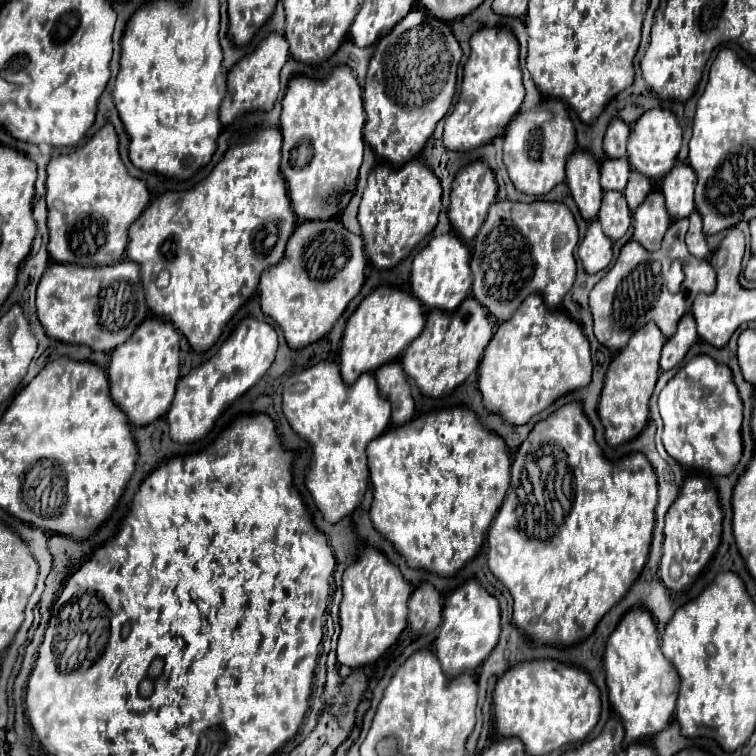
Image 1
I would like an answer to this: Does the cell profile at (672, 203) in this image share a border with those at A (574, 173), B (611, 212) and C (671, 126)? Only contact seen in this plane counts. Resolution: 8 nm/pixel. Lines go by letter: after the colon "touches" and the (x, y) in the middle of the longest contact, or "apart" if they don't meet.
A: apart
B: apart
C: touches (669, 171)

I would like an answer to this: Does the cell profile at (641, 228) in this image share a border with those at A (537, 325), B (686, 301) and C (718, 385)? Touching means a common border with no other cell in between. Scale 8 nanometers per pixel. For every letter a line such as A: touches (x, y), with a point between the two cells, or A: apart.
A: apart
B: touches (660, 244)
C: apart

